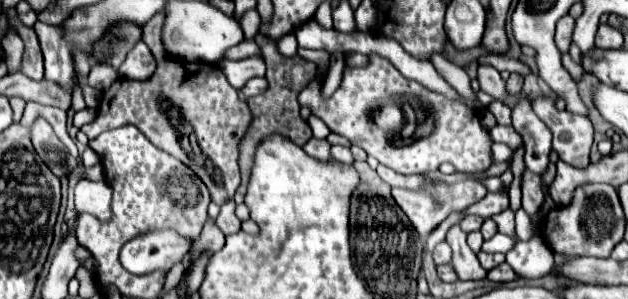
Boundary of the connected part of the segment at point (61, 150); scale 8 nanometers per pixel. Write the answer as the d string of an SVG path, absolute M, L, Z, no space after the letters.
M37 118L31 126L31 140L37 154L41 154L41 160L55 176L61 178L81 172L81 180L103 180L103 168L99 164L95 164L93 168L85 168L77 158L67 154L65 144L55 136L51 124L47 124L43 118Z

